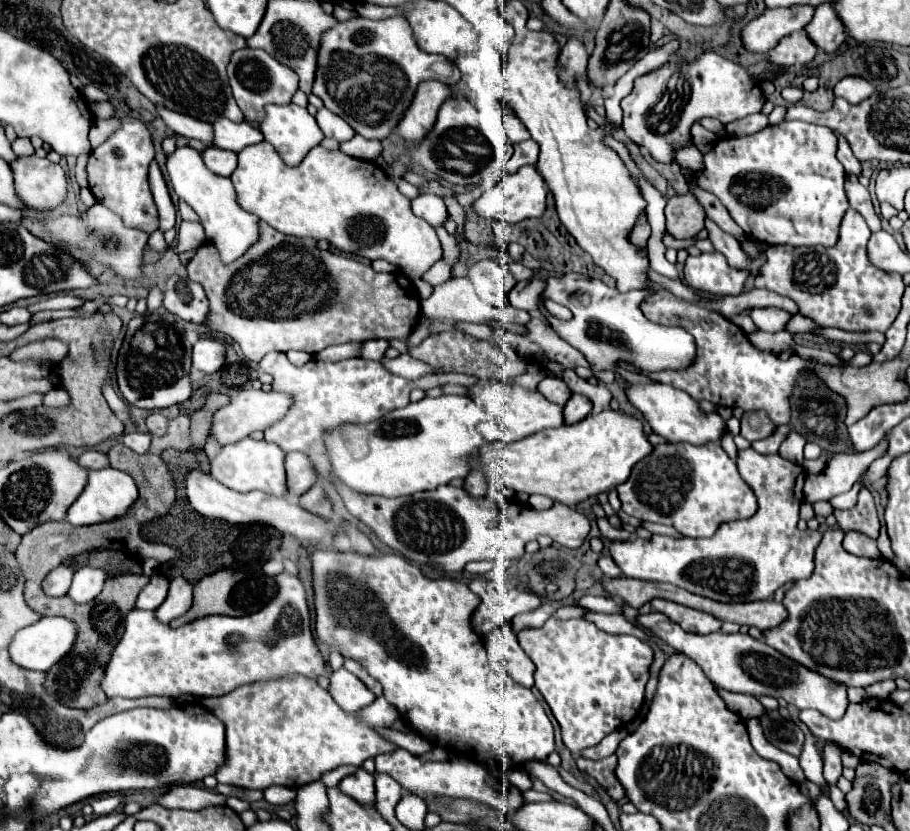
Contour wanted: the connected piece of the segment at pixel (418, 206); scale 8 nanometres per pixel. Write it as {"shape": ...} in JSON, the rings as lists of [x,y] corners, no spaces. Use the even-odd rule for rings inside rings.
{"shape":[[[421,193],[419,197],[415,197],[415,199],[411,201],[411,205],[413,205],[413,213],[415,213],[417,217],[429,221],[429,225],[433,225],[433,227],[445,223],[445,219],[449,217],[443,199],[437,197],[437,195]]]}

